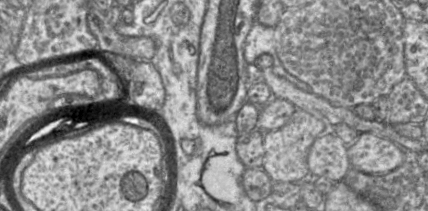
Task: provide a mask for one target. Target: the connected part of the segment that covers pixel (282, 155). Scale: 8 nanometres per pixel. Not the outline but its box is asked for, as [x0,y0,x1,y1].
[262,109,325,183]

